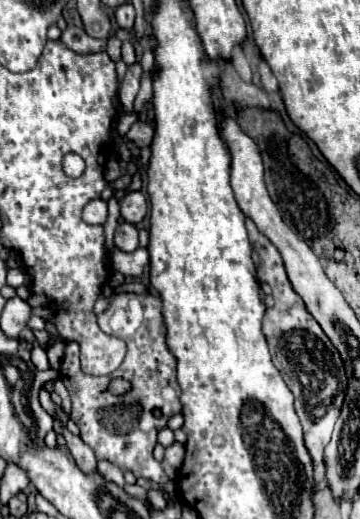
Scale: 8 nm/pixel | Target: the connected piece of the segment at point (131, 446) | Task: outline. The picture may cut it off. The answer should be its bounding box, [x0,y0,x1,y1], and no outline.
[61,293,183,481]

